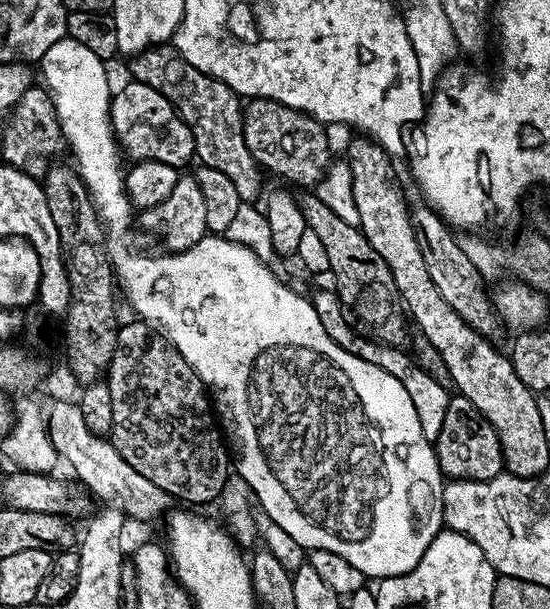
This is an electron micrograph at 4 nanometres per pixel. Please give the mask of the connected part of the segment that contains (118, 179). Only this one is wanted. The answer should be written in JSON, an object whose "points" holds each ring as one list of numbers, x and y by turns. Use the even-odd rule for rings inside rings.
{"points":[[69,38,56,42,48,54,40,61,45,87,52,93,54,109,58,115,58,121,62,127,65,143,74,151,78,159,76,171,90,191,98,216,102,219,102,227,106,230,106,239,110,246,110,261,114,263,114,275,117,283,126,287,126,296,134,307,133,315,141,318,145,323,155,327,170,344,196,370,203,384,212,393,212,400,219,409,226,411,226,420,230,423,230,436,232,452,236,457,236,472,249,486,257,507,266,511,265,519,271,524,280,526,288,538,296,538,296,542,304,549,332,550,332,554,340,554,340,558,348,558,356,570,360,570,367,578,385,578,387,576,399,576,408,574,424,558,424,550,432,546,432,538,443,531,442,523,442,489,444,477,438,465,438,454,435,445,420,430,420,418,416,414,416,406,412,406,412,398,408,398,408,390,400,386,388,370,380,370,380,366,372,366,372,362,364,362,356,354,348,354,324,330,324,322,316,314,313,303,306,300,298,292,293,292,284,281,278,280,276,273,270,269,271,265,261,260,248,246,238,244,234,240,227,240,222,234,207,234,196,246,192,246,186,252,165,254,166,256,137,256,130,252,126,245,126,235,130,232,130,223,136,220,136,209,130,203,130,195,126,192,126,177,124,175,123,153,118,147,118,141,114,139,114,128,110,124,110,101,112,99,112,87,110,88,110,76,106,73,107,61,96,58,92,50,80,46,80,42]]}

